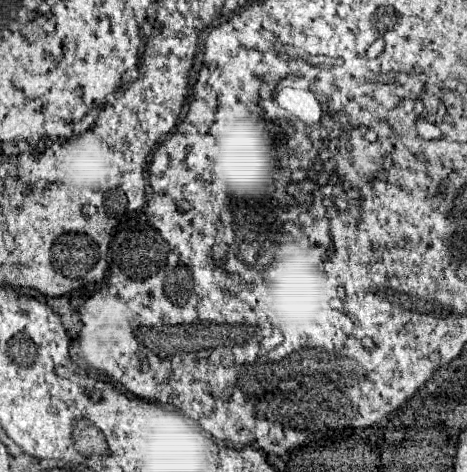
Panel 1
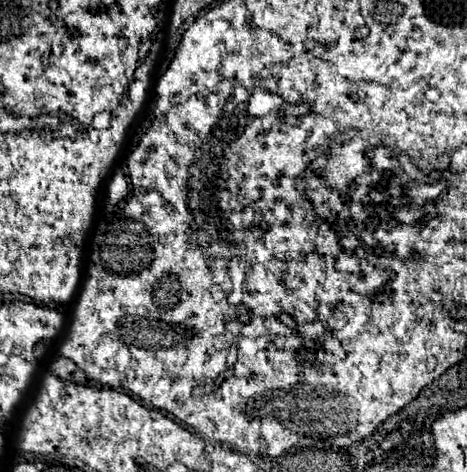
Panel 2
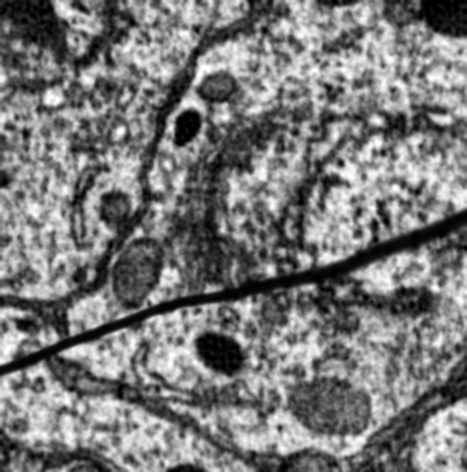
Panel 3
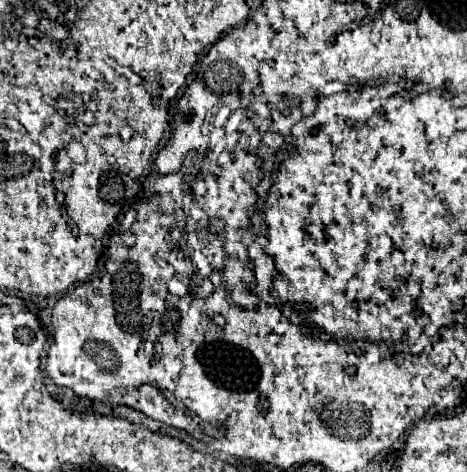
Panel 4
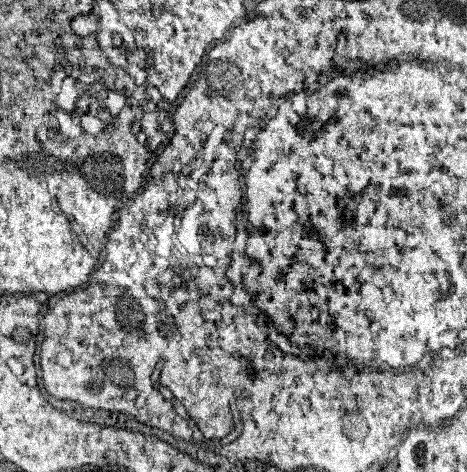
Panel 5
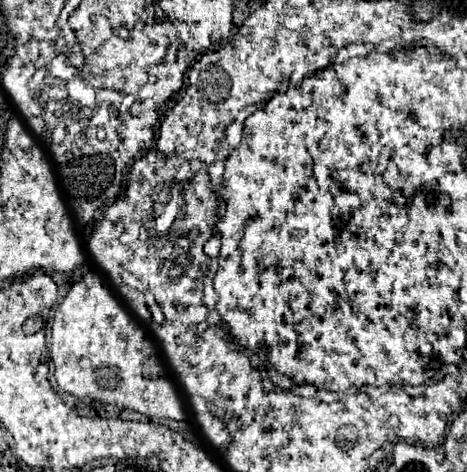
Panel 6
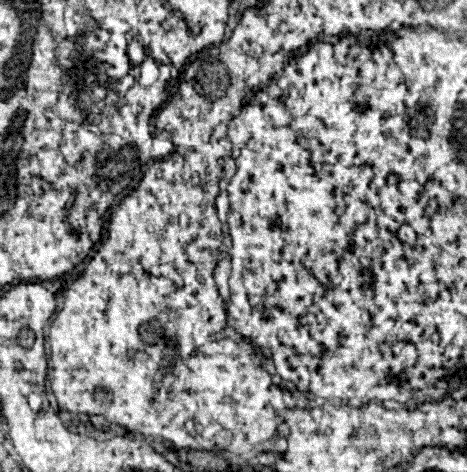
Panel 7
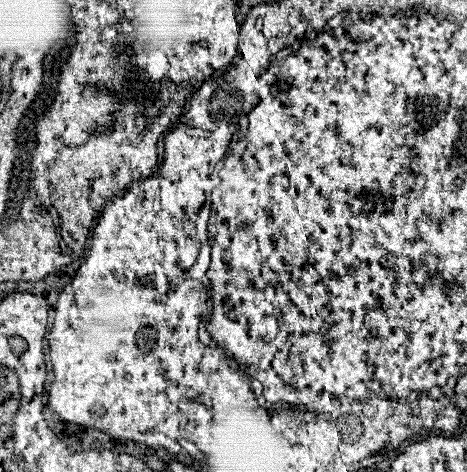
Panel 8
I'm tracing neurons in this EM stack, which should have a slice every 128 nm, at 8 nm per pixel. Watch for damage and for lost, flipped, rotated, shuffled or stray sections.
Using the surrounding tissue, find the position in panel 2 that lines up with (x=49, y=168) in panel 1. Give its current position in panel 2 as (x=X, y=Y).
(x=65, y=174)

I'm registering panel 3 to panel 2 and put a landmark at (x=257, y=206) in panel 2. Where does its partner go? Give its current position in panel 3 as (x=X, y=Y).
(x=273, y=223)

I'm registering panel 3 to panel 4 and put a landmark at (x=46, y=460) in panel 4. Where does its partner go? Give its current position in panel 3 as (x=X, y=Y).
(x=42, y=449)

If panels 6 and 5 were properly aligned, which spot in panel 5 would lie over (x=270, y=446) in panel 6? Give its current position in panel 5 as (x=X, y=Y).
(x=283, y=438)

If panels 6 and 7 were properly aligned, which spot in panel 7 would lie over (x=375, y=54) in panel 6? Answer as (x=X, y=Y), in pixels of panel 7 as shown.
(x=369, y=47)

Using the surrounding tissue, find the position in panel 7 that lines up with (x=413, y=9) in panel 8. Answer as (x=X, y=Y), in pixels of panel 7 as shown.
(x=405, y=16)

